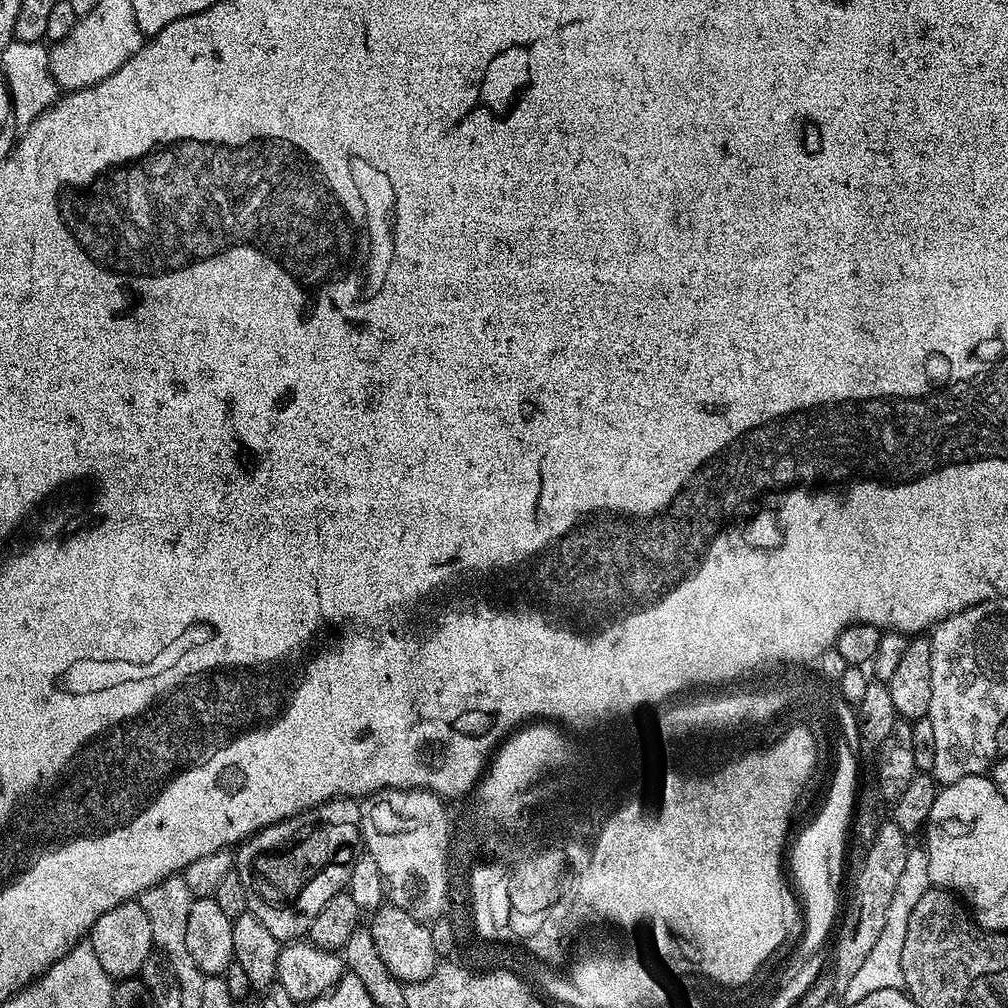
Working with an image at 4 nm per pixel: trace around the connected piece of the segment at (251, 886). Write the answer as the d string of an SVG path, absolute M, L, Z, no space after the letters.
M337 798L266 826L239 845L240 853L237 851L234 856L234 871L242 878L248 911L256 915L276 940L295 942L307 937L310 922L318 918L322 906L326 906L334 894L347 889L350 870L354 870L354 862L362 852L359 822L360 804L352 798Z

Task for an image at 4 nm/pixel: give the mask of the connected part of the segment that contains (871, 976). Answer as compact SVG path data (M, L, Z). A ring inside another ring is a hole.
M909 847L906 854L906 867L898 878L898 890L894 890L894 898L890 902L890 911L886 914L886 926L882 929L882 935L874 945L874 950L870 950L866 962L858 969L858 974L850 978L846 986L846 996L844 1004L851 1006L854 1002L862 1002L866 994L874 994L874 990L890 990L891 988L904 988L902 978L902 945L906 942L906 930L910 922L910 914L914 914L914 906L922 899L922 894L926 894L928 888L933 887L930 878L930 862L927 851L923 847Z

